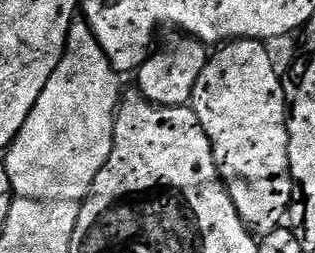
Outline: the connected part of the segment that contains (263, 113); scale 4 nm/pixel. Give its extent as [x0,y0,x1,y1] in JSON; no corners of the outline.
[190,38,293,236]

